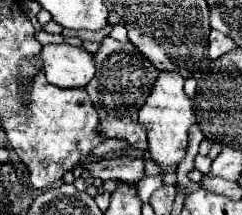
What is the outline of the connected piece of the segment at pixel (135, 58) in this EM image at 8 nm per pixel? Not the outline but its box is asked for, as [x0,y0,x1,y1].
[86,36,160,150]

